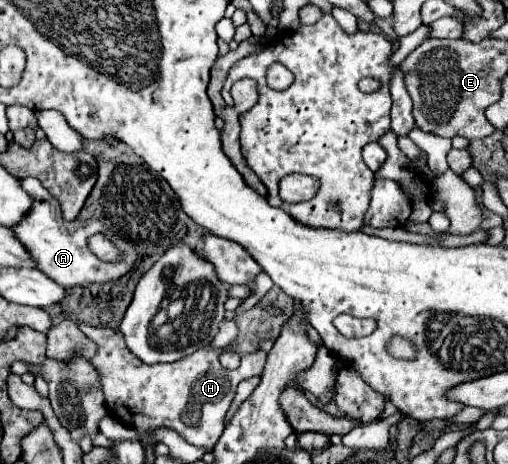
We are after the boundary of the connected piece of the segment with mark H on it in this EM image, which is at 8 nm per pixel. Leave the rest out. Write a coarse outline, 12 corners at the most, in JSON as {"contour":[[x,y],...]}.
{"contour":[[77,324],[111,414],[141,434],[169,426],[213,448],[239,382],[207,346],[149,366],[121,332]]}

